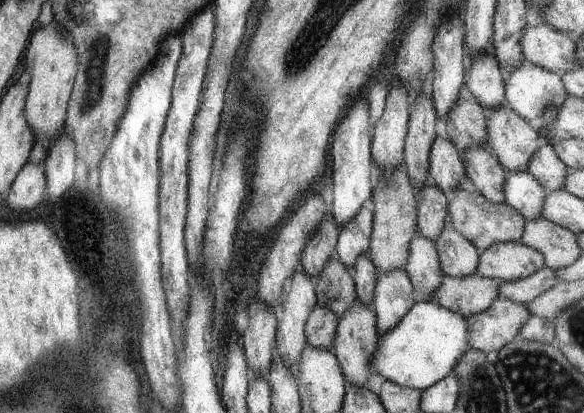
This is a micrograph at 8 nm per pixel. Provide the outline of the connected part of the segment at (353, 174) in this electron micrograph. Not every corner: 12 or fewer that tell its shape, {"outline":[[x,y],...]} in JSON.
{"outline":[[370,103],[332,137],[330,212],[338,228],[372,198]]}

